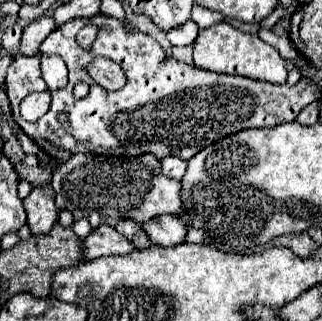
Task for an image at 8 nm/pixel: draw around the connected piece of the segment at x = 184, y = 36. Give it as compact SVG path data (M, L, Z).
M188 20L182 26L168 30L166 36L168 36L172 46L188 46L198 38L198 24L194 20Z

